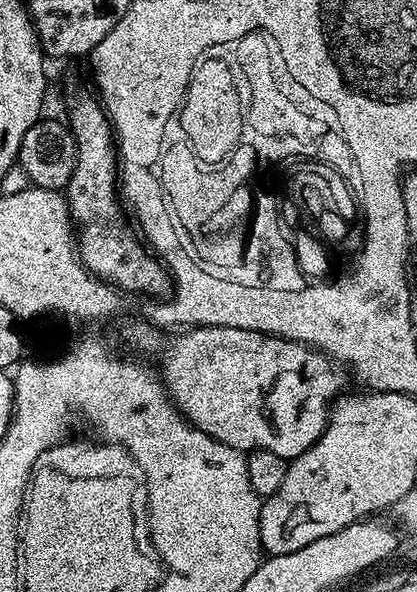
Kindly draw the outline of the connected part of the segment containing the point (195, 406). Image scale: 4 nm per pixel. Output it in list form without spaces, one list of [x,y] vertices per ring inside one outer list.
[[[189,327],[173,335],[176,336],[164,347],[164,373],[162,371],[162,382],[168,398],[172,400],[172,406],[193,427],[218,441],[222,441],[222,445],[230,445],[234,450],[241,453],[257,451],[258,449],[270,449],[270,453],[278,453],[278,457],[283,459],[289,461],[297,459],[306,449],[310,449],[310,445],[314,445],[314,441],[318,441],[318,437],[322,437],[322,433],[328,424],[328,412],[337,396],[345,390],[345,372],[324,352],[317,351],[315,347],[308,347],[305,343],[279,339],[276,335],[267,335],[261,331],[230,329],[229,327]]]

